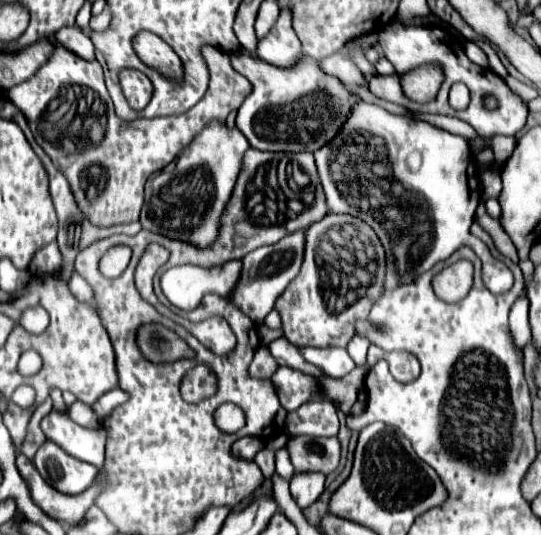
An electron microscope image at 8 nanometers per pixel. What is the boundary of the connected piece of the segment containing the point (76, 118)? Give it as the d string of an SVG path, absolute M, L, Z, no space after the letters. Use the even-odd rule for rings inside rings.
M57 45L55 55L35 73L31 103L17 107L27 117L35 141L39 141L43 151L71 183L79 209L87 213L93 225L111 227L138 221L145 202L147 177L169 165L179 155L179 149L187 147L209 119L223 121L233 109L239 109L251 91L247 79L231 67L227 53L209 45L203 47L203 53L210 75L205 96L183 115L141 118L133 123L123 123L115 115L99 61L93 59L89 63ZM91 90L103 101L103 117L95 117L95 93Z

